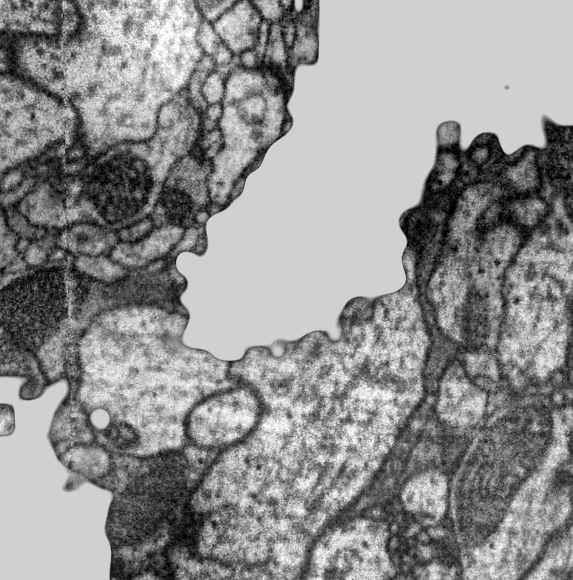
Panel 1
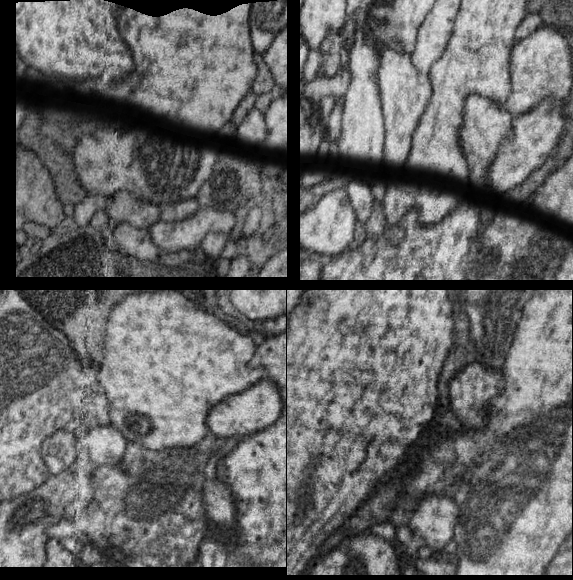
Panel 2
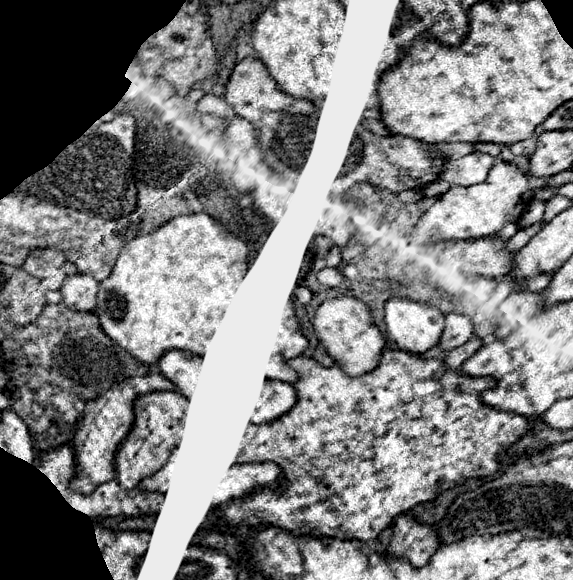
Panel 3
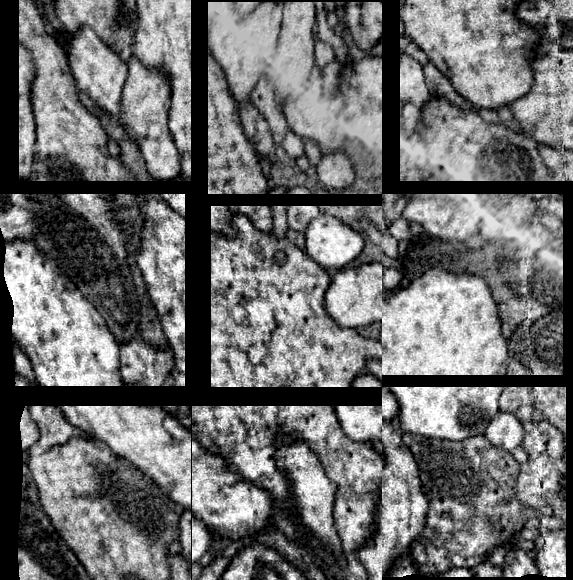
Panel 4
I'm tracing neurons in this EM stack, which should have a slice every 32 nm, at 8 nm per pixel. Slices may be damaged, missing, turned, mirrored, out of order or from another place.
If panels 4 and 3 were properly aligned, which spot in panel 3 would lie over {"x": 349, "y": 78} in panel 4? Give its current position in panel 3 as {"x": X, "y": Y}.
{"x": 520, "y": 202}

